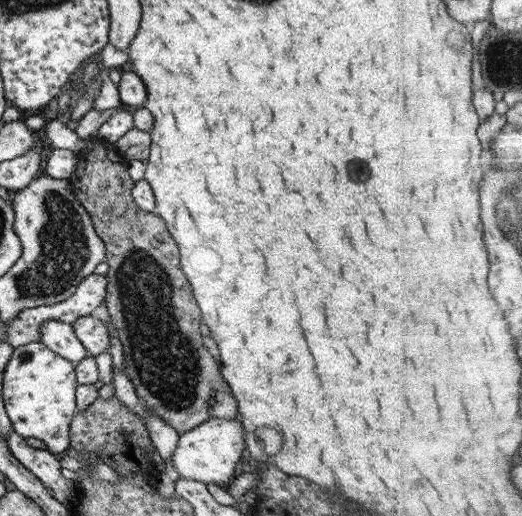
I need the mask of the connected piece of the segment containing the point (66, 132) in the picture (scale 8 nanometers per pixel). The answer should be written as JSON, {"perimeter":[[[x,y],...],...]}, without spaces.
{"perimeter":[[[56,118],[45,121],[42,135],[48,148],[69,149],[73,152],[91,148],[91,141],[94,140],[78,138],[71,126],[58,122]]]}

